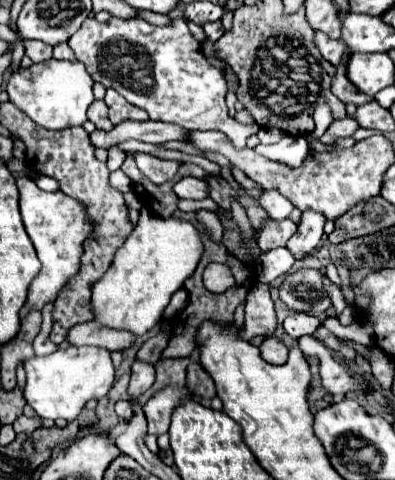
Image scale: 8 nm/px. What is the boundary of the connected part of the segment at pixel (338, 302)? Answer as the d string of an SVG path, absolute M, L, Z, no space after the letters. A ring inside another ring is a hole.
M322 276L322 284L326 286L324 290L330 294L330 300L332 300L332 306L336 310L336 314L342 314L342 310L346 308L346 302L344 302L344 296L342 296L340 288L334 286L334 282L328 276Z

